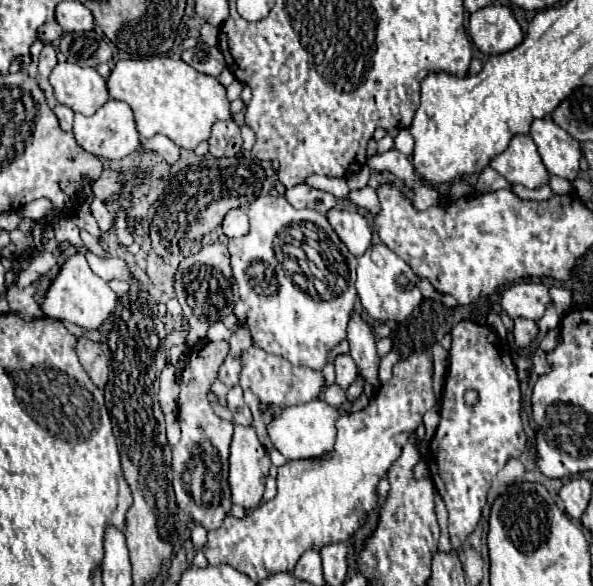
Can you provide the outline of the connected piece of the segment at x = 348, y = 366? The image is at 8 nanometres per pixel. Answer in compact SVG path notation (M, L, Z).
M342 354L336 358L336 384L346 390L350 388L350 384L354 384L358 378L358 368L354 364L354 360L350 358L350 354Z

